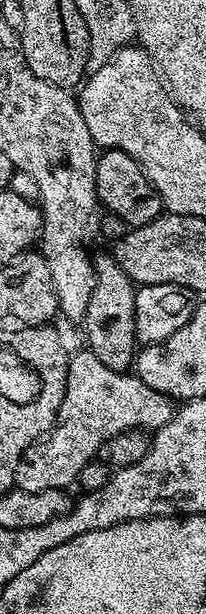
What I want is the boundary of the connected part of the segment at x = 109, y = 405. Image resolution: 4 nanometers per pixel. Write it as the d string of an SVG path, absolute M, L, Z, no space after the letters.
M82 348L67 362L71 381L57 413L53 429L39 442L34 442L17 467L16 489L27 492L60 490L77 482L82 468L94 461L96 452L111 436L125 430L156 432L173 419L174 403L166 394L147 388L143 380L129 372L112 370L99 360L96 352Z

